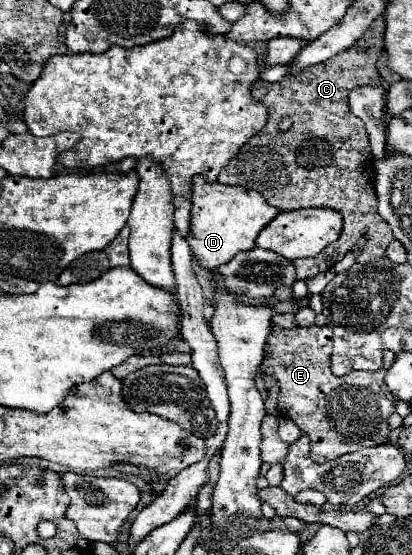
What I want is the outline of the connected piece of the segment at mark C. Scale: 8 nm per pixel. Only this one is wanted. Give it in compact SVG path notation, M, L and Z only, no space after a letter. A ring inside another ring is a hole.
M379 16L369 26L365 36L361 36L349 50L329 58L327 62L309 66L297 76L285 76L281 82L275 84L257 80L251 88L251 94L267 106L269 122L239 150L239 154L219 174L221 184L239 184L243 188L257 190L269 204L273 204L281 212L311 206L331 206L333 210L339 210L343 214L343 234L337 242L333 242L329 248L313 258L293 262L297 268L297 278L313 278L319 272L329 270L357 246L359 238L367 238L365 246L357 254L357 262L361 264L385 258L385 248L395 240L389 224L377 212L373 154L367 140L365 124L361 122L361 118L351 114L347 104L347 92L351 88L357 88L359 84L381 84L377 60L383 52L383 32L385 20L383 16ZM283 116L293 118L293 126L287 132L281 132L277 128ZM305 138L325 138L331 144L335 158L329 168L305 170L299 168L295 160L287 162L289 150L297 150L297 140Z

